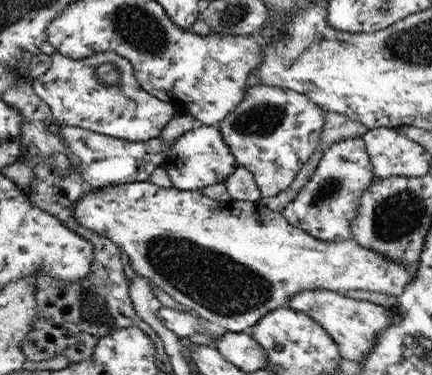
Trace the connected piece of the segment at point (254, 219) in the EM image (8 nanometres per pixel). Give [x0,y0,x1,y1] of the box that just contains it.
[75,181,414,333]

